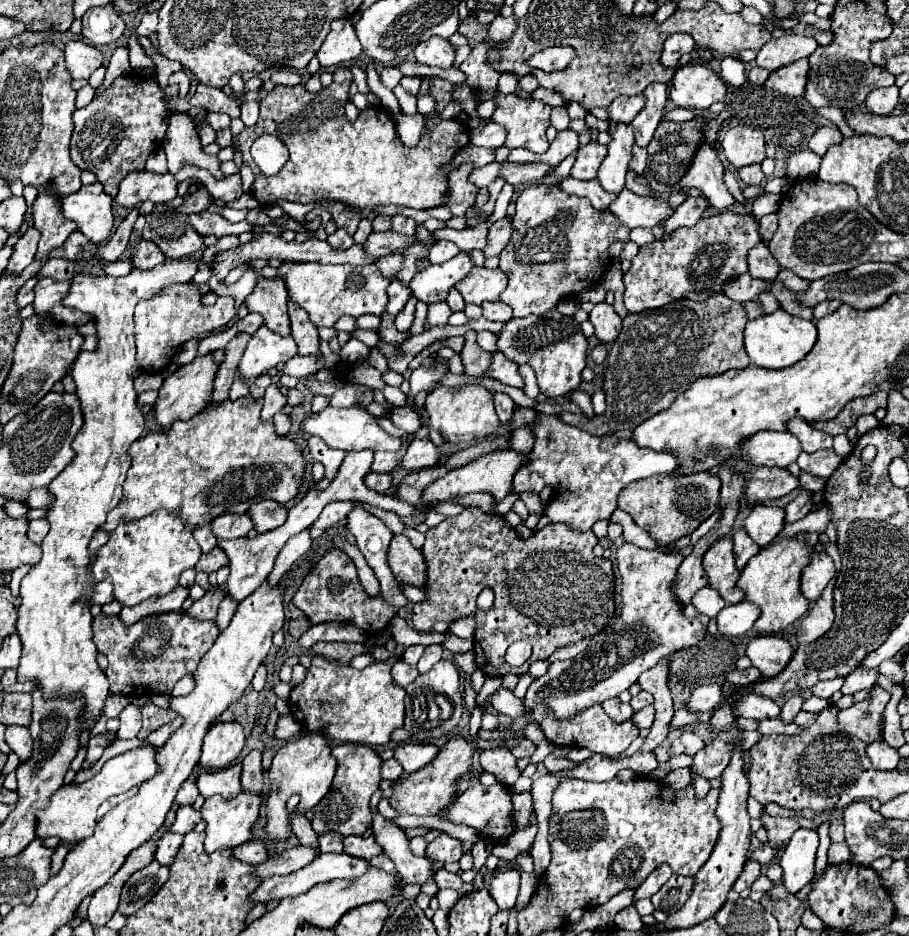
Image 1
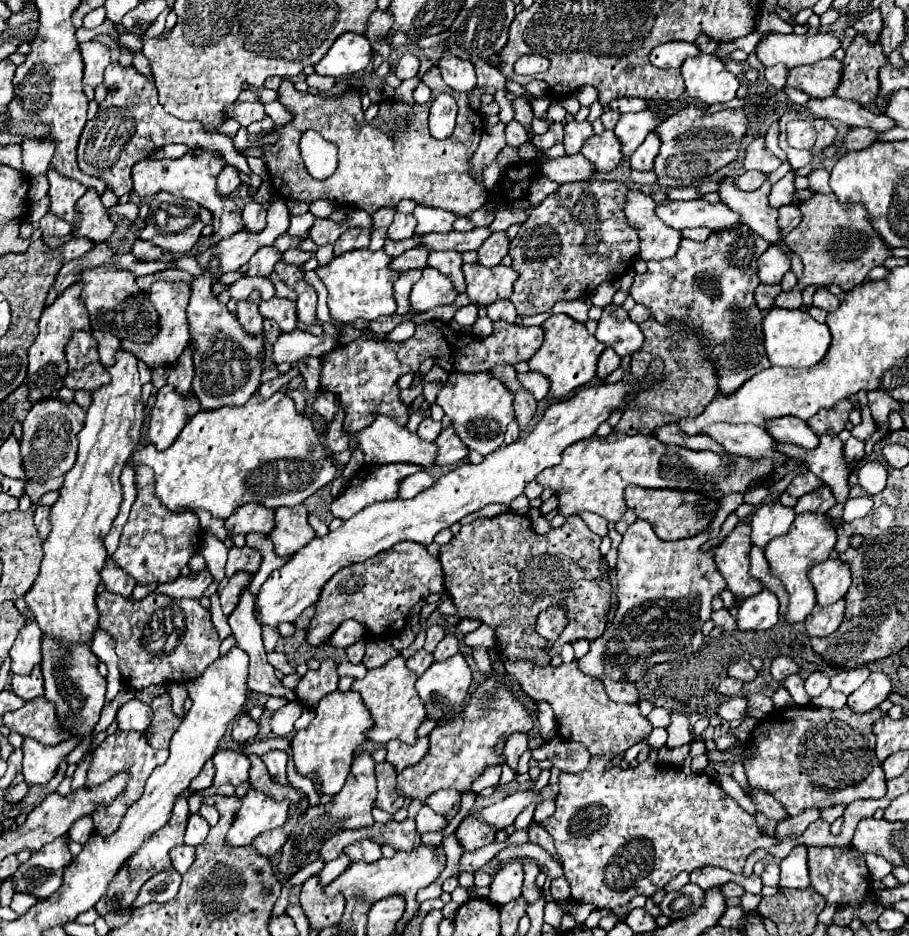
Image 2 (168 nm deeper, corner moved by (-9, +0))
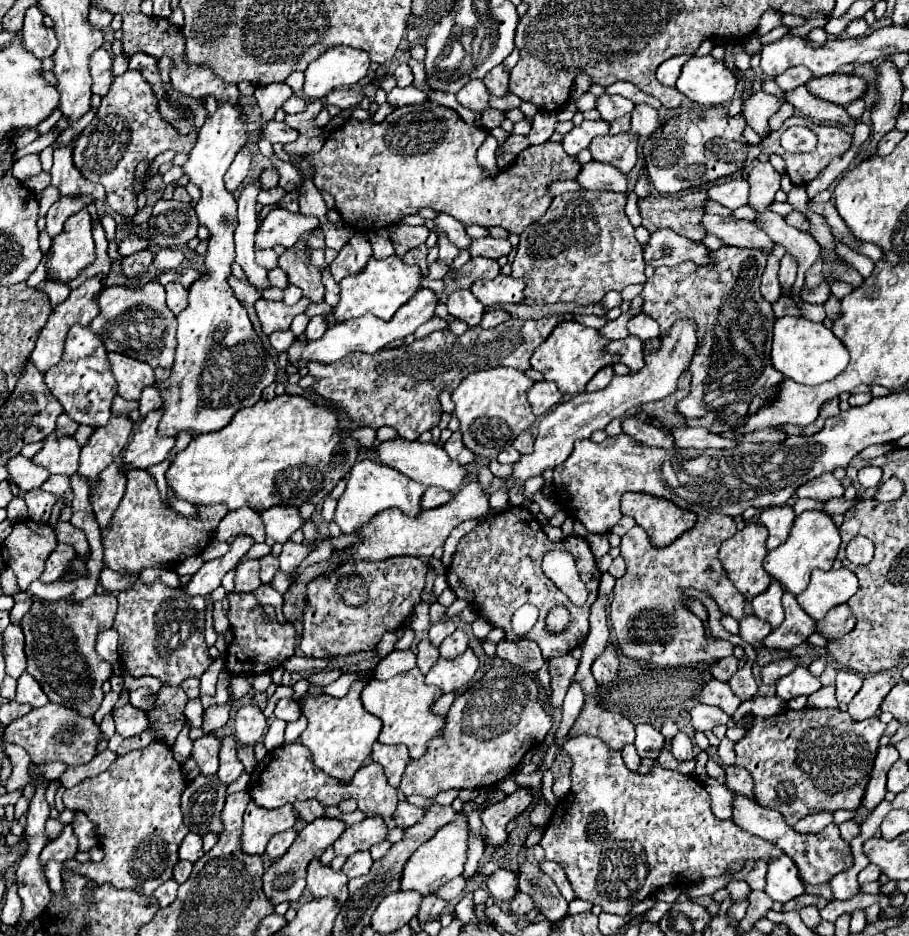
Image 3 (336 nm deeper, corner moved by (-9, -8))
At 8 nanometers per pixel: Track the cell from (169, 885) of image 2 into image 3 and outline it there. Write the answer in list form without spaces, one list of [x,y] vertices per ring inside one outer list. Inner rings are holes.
[[[168,879],[166,883],[162,883],[156,891],[154,891],[154,897],[158,899],[158,905],[160,907],[168,907],[174,899],[176,899],[176,891],[178,891],[178,883],[174,879]]]

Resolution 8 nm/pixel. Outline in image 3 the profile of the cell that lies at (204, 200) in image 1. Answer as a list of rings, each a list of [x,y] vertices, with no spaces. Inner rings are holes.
[[[244,147],[244,149],[234,157],[234,161],[232,161],[232,165],[230,165],[230,169],[228,169],[226,177],[224,177],[226,189],[228,189],[230,193],[234,193],[234,191],[242,185],[242,181],[246,179],[248,171],[250,171],[250,151]]]

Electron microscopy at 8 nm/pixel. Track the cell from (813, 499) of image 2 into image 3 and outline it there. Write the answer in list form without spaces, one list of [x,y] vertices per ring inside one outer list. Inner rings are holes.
[[[844,497],[840,499],[830,499],[830,501],[824,501],[824,513],[828,515],[836,515],[836,513],[846,513],[848,507],[852,507],[854,501],[848,501]]]

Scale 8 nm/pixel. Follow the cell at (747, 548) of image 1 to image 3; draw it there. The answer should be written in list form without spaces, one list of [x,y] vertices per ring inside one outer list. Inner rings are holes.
[[[784,591],[782,605],[786,611],[786,619],[764,639],[764,647],[768,649],[794,649],[796,645],[804,643],[810,633],[814,633],[814,619],[804,613],[790,591]]]

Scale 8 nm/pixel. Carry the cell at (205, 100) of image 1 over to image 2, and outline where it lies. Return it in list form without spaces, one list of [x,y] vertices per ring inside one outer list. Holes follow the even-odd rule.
[[[232,103],[226,109],[242,127],[248,127],[250,123],[262,121],[266,117],[262,103]]]

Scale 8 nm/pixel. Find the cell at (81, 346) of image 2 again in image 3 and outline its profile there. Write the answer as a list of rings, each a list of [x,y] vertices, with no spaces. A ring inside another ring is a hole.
[[[74,325],[68,331],[62,361],[56,367],[48,369],[44,383],[76,423],[90,427],[102,427],[108,423],[112,413],[112,399],[116,395],[116,381],[108,369],[106,349],[100,337],[96,337],[88,327]]]

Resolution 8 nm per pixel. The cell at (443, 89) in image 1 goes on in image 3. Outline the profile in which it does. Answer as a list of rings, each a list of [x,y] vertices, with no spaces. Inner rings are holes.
[[[432,101],[420,105],[408,105],[394,109],[386,121],[356,121],[348,119],[342,127],[334,129],[326,139],[324,147],[312,155],[294,155],[290,161],[308,161],[314,167],[312,181],[322,193],[330,193],[336,199],[336,209],[342,219],[360,227],[362,231],[378,231],[392,223],[398,223],[406,215],[414,215],[420,207],[430,207],[452,215],[464,225],[482,225],[482,227],[504,227],[508,233],[522,233],[528,225],[536,223],[550,207],[552,197],[546,193],[548,185],[558,179],[574,179],[580,171],[580,163],[566,155],[562,143],[546,141],[522,151],[522,165],[514,163],[506,167],[496,177],[488,177],[476,163],[476,151],[486,139],[484,127],[474,127],[466,123],[454,109],[442,107]]]

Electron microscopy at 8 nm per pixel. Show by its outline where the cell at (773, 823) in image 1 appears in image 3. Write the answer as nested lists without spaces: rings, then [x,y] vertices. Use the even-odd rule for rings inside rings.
[[[726,767],[726,787],[748,799],[754,799],[754,781],[740,767]]]

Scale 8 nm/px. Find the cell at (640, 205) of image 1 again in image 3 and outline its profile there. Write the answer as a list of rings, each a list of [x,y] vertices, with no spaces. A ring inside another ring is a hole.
[[[704,215],[702,227],[706,233],[712,233],[720,237],[726,245],[736,247],[762,247],[772,249],[772,241],[768,241],[768,235],[760,231],[752,221],[734,219],[734,217],[722,217],[722,215]]]

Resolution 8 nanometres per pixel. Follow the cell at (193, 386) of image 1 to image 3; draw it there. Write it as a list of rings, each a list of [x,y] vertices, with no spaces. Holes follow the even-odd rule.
[[[162,409],[150,411],[140,423],[130,441],[124,449],[124,465],[132,469],[146,469],[150,465],[162,463],[170,449],[176,445],[176,437],[166,437],[158,433],[158,423],[162,419]]]

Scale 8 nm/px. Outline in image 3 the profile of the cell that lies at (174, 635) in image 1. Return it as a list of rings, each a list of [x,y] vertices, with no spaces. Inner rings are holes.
[[[162,583],[132,585],[134,589],[118,593],[118,613],[112,629],[120,635],[118,655],[132,677],[150,675],[164,685],[180,685],[184,679],[202,677],[212,665],[208,645],[204,641],[204,609],[202,597],[190,597],[180,589],[170,589]]]

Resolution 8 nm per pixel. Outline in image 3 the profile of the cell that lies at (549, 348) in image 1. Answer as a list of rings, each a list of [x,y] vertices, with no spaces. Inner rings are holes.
[[[562,321],[552,329],[548,339],[534,351],[530,363],[532,363],[532,369],[536,369],[544,375],[544,379],[554,381],[564,395],[578,395],[578,393],[586,391],[586,383],[602,367],[618,363],[616,355],[608,355],[604,351],[606,343],[608,343],[608,339],[600,337],[596,329],[590,329],[576,321]]]

